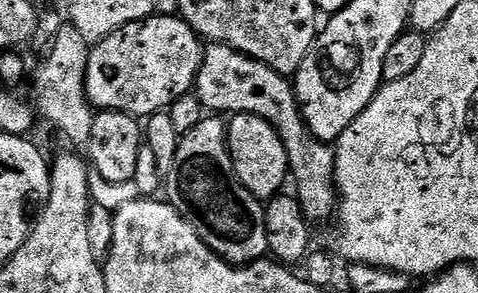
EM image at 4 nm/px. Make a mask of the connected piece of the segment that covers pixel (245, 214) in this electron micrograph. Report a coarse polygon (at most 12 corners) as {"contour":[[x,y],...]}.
{"contour":[[228,127],[183,135],[166,201],[232,266],[269,253]]}

